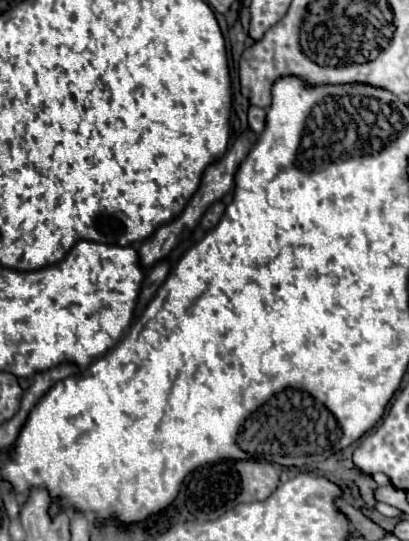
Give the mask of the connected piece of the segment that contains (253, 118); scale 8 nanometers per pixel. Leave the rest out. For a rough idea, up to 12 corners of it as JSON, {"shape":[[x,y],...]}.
{"shape":[[264,109],[248,111],[248,127],[260,135],[264,131]]}

